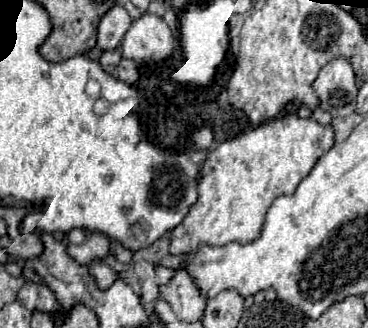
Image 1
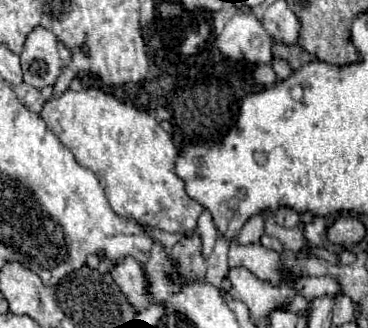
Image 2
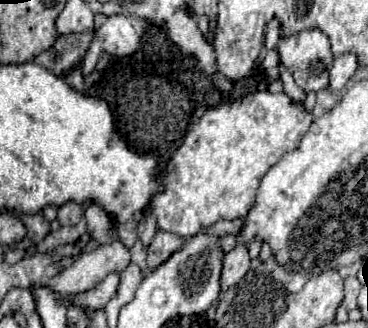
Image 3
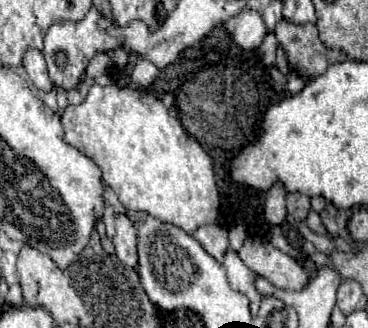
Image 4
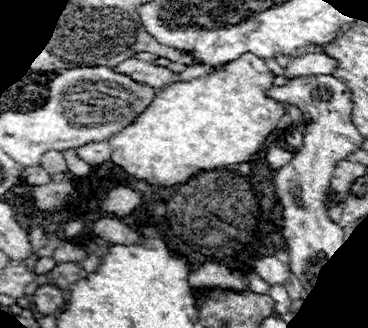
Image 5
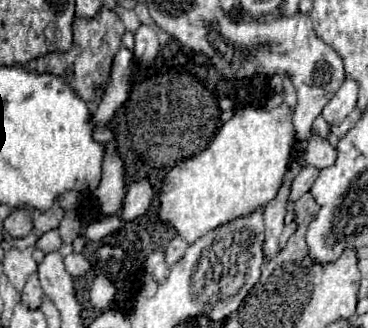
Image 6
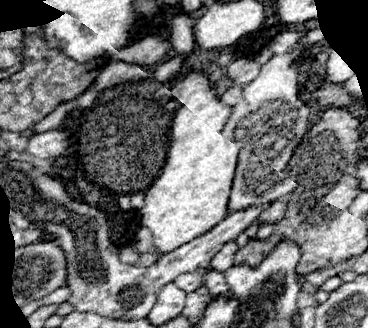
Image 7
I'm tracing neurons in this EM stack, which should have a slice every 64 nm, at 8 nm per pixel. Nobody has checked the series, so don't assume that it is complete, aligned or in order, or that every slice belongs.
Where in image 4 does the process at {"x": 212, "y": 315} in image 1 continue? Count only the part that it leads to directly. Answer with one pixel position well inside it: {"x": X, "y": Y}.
{"x": 125, "y": 236}

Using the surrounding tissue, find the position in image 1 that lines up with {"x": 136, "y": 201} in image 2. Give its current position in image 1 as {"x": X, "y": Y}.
{"x": 230, "y": 226}

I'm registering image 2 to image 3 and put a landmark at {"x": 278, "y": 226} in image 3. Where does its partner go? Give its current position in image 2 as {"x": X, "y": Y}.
{"x": 78, "y": 227}

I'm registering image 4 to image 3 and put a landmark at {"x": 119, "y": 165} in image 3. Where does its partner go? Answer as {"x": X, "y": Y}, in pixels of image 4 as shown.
{"x": 249, "y": 159}

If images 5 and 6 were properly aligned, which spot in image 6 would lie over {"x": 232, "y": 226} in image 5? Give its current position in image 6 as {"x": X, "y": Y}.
{"x": 167, "y": 94}

